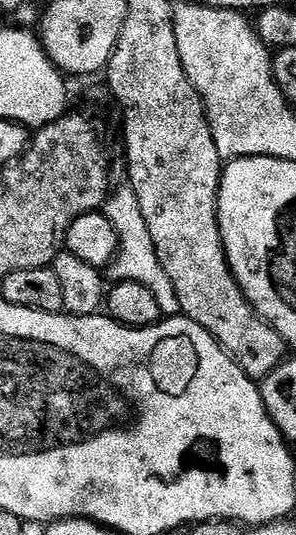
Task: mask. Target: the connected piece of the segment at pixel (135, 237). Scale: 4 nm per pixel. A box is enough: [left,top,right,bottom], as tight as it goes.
[104,184,182,316]

